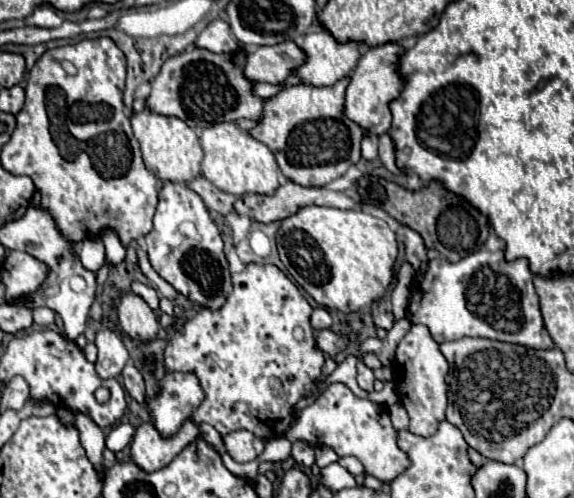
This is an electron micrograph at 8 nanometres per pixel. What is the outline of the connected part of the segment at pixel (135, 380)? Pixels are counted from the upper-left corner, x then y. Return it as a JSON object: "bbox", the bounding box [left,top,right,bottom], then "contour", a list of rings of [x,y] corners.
{"bbox":[122,365,146,403],"contour":[[[126,365],[124,371],[122,371],[122,379],[124,379],[124,387],[130,393],[130,397],[136,399],[138,403],[144,403],[146,401],[146,391],[144,391],[142,373],[136,367]]]}

